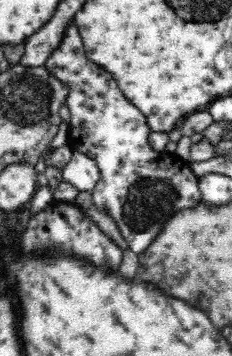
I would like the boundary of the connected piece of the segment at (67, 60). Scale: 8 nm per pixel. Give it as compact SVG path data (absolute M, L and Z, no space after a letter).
M73 23L69 25L71 27L65 29L65 37L61 39L61 45L49 55L49 59L44 64L53 76L57 76L69 86L66 105L70 111L70 124L66 144L72 150L88 155L97 164L100 169L100 180L92 189L91 203L99 211L111 216L130 250L139 255L141 251L147 249L147 245L151 245L155 233L159 233L163 223L169 221L171 215L175 215L175 211L183 207L193 207L201 201L202 193L198 186L198 176L185 160L176 155L169 155L165 151L157 152L151 147L148 137L152 131L145 114L137 111L123 97L115 79L107 71L101 71L101 67L97 67L93 61L85 57L79 29Z

